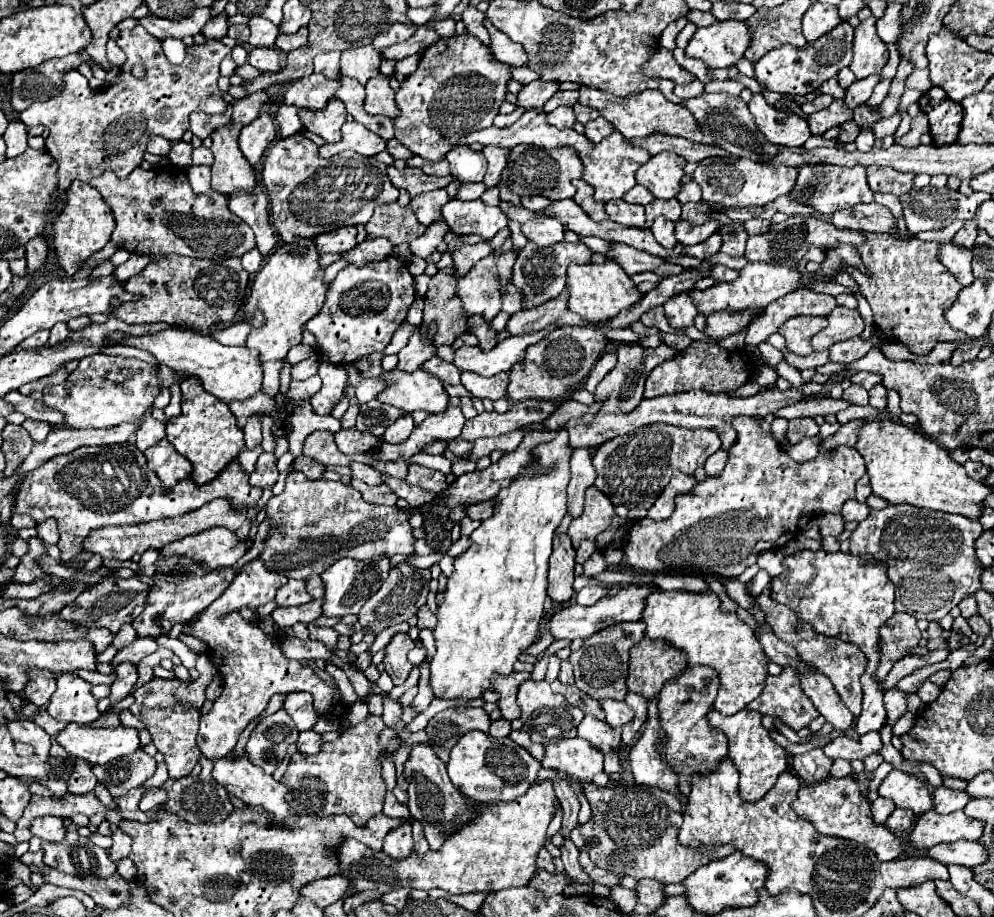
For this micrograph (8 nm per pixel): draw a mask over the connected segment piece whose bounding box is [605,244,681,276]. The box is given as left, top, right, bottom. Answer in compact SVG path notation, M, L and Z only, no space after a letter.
M611 244L611 250L605 254L605 258L617 262L629 276L639 274L639 272L655 272L661 276L671 276L671 274L681 272L681 266L667 264L663 258L651 256L643 250L635 250L623 244Z

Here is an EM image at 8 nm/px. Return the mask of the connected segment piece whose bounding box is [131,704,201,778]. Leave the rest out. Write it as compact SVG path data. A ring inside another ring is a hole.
M133 704L131 706L131 712L141 720L145 722L147 730L151 732L151 738L153 738L153 744L157 746L157 750L165 756L165 764L169 768L169 776L171 778L183 778L183 776L189 776L191 770L195 768L195 764L199 762L201 758L201 752L197 748L197 730L199 730L199 710L195 708L185 708L181 704L173 704L165 710L161 708L145 708L145 706L139 706L139 704Z

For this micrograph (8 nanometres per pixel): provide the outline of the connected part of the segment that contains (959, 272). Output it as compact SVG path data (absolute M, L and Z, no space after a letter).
M947 242L947 244L941 244L939 258L949 268L949 272L959 280L961 286L969 286L975 280L971 272L971 258L973 258L971 250L959 248L953 242Z

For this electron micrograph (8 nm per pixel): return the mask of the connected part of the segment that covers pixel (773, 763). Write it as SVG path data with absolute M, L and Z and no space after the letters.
M717 710L709 712L709 724L713 728L719 728L729 738L729 756L735 762L735 768L739 770L739 796L745 802L761 800L775 784L777 776L787 770L787 752L773 742L769 732L761 724L761 714L753 710L741 710L733 716L723 716Z

